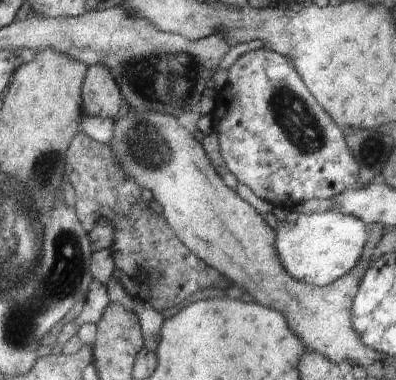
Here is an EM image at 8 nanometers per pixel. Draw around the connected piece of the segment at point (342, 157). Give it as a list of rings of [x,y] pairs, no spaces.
[[[265,46],[247,51],[245,54],[241,55],[233,62],[230,68],[228,68],[228,72],[228,83],[216,93],[215,107],[210,115],[213,117],[212,126],[220,142],[221,156],[227,168],[233,173],[233,176],[235,176],[238,182],[249,186],[255,196],[258,196],[261,200],[266,200],[274,207],[283,206],[290,210],[304,200],[311,200],[311,198],[321,198],[321,200],[333,198],[335,195],[341,193],[342,190],[359,186],[357,180],[358,162],[354,159],[352,152],[347,146],[343,128],[334,123],[334,119],[330,117],[326,110],[323,110],[322,105],[317,101],[314,95],[310,93],[310,89],[306,86],[306,83],[302,81],[302,77],[294,66],[294,62],[291,62],[291,59],[285,58],[283,55],[280,55],[278,51],[274,51]]]

